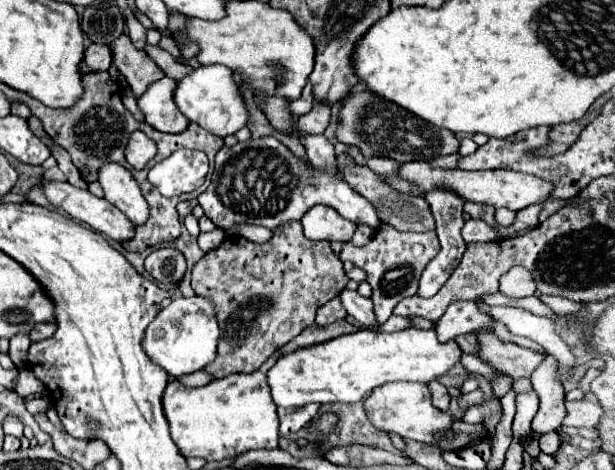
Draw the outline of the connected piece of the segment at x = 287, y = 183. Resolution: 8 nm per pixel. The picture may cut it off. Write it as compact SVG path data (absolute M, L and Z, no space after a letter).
M273 136L237 142L231 148L223 146L215 156L211 184L197 200L205 210L205 216L219 228L229 228L239 222L275 228L289 220L301 220L301 216L315 204L331 206L355 224L369 224L375 230L381 228L375 208L345 180L339 180L337 174L325 176L325 172L309 168L307 162L295 158L289 148Z

